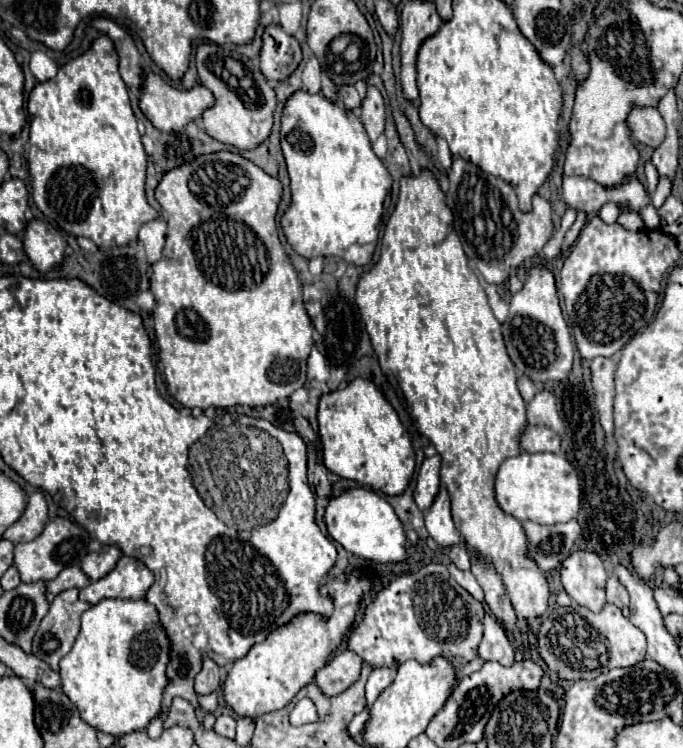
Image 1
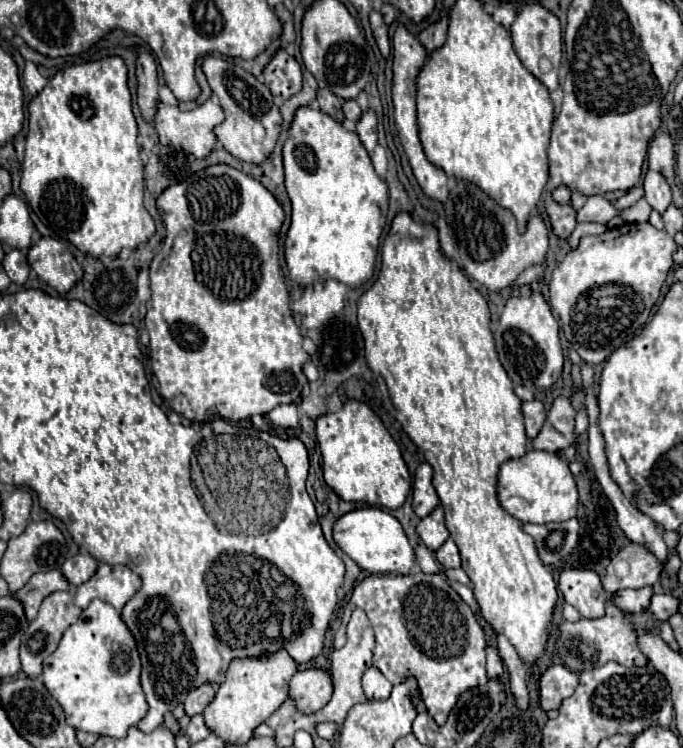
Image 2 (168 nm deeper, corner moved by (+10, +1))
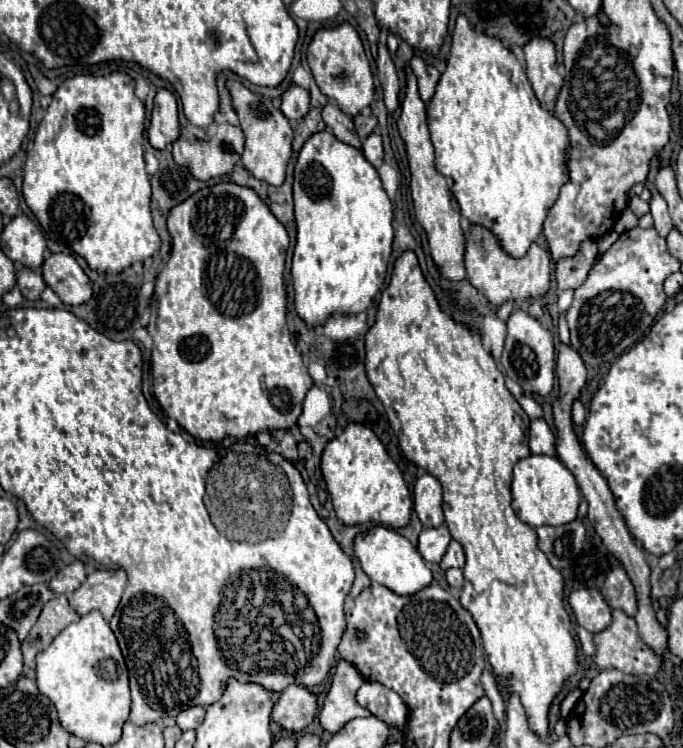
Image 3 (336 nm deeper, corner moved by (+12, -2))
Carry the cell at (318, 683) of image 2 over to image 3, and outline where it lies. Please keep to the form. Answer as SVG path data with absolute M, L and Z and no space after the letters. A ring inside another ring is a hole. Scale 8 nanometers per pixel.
M290 684L278 696L274 710L272 710L272 720L288 732L292 730L302 732L306 726L314 722L316 710L318 710L316 696L304 686Z

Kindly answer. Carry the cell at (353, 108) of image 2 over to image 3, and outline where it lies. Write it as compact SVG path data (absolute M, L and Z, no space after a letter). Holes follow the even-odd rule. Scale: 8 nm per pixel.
M358 114L358 116L354 118L356 132L358 132L358 136L360 136L362 140L364 140L364 138L368 138L368 134L372 134L372 132L374 132L376 124L378 124L378 118L376 118L374 114Z

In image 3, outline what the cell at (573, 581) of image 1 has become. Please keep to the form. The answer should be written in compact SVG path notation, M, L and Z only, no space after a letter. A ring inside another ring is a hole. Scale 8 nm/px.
M594 588L574 590L570 594L570 606L574 610L578 626L586 628L592 634L602 632L612 620L610 606L604 602L602 594Z

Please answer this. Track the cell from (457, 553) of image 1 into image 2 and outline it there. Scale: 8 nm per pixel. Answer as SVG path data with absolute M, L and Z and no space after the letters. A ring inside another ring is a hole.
M448 539L438 551L436 551L436 559L438 563L446 569L446 567L460 567L460 555L458 555L458 547L452 539Z

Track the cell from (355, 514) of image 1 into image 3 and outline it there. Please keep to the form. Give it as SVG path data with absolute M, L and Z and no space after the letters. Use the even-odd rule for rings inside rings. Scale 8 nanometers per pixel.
M374 526L374 528L370 528L368 534L356 536L354 552L356 552L358 560L360 560L362 570L370 576L370 580L390 588L394 594L412 596L412 594L420 592L424 586L432 584L432 580L434 580L432 570L426 566L420 552L404 536L400 536L392 528Z

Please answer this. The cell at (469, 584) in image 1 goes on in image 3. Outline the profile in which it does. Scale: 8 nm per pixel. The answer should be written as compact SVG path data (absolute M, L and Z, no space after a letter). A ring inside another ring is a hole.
M450 568L450 570L446 572L446 580L448 580L448 584L450 584L454 590L460 590L460 588L464 586L464 574L462 574L460 568Z

